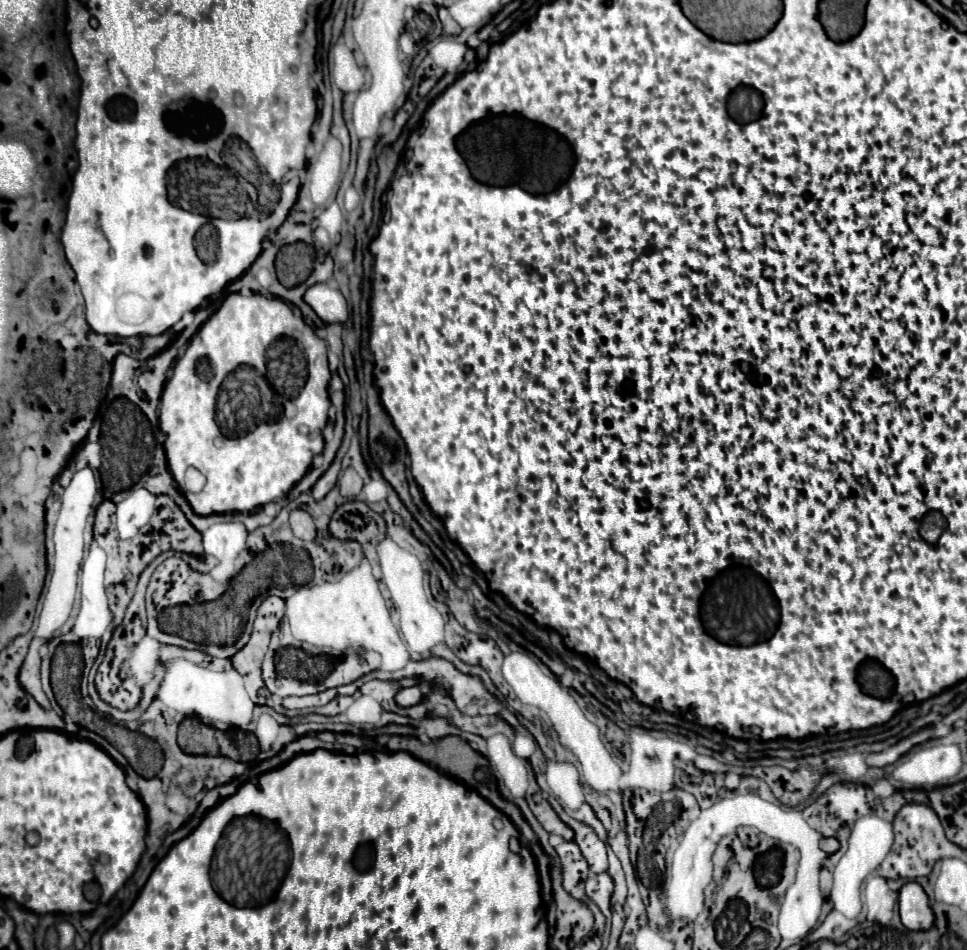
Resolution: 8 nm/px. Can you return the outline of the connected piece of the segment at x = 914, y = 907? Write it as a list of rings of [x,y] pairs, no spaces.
[[[906,882],[898,892],[900,920],[908,930],[928,930],[934,922],[934,914],[928,904],[928,896],[918,882]]]

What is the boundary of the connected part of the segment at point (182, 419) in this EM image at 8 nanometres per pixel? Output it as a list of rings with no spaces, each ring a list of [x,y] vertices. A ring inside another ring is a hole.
[[[230,294],[230,296],[228,296],[228,298],[226,298],[226,300],[224,300],[224,304],[222,304],[222,306],[220,306],[220,310],[218,310],[218,312],[216,312],[216,314],[214,314],[214,316],[210,316],[210,318],[208,318],[208,320],[206,320],[206,322],[204,322],[204,326],[200,326],[200,330],[198,330],[198,332],[196,332],[196,334],[194,334],[194,338],[192,338],[192,340],[190,340],[190,344],[188,344],[188,348],[186,348],[186,352],[184,352],[184,356],[180,356],[180,358],[178,358],[178,360],[176,360],[176,364],[174,364],[174,374],[172,374],[172,378],[168,378],[168,382],[166,382],[166,386],[164,386],[164,392],[162,392],[162,398],[160,398],[160,412],[158,412],[158,414],[160,414],[160,430],[162,430],[162,432],[164,432],[164,436],[166,436],[166,438],[164,438],[164,452],[166,452],[166,460],[168,460],[168,468],[170,468],[170,474],[172,474],[172,478],[174,478],[174,480],[176,480],[176,482],[178,482],[178,484],[184,484],[184,472],[186,472],[186,468],[188,468],[188,466],[194,466],[194,468],[196,468],[196,470],[200,470],[200,472],[202,472],[202,474],[204,474],[204,476],[206,476],[206,486],[204,486],[204,490],[202,490],[202,492],[200,492],[200,494],[184,494],[184,496],[186,496],[186,500],[188,500],[188,504],[190,504],[190,506],[192,506],[192,510],[194,510],[194,512],[196,512],[196,514],[198,514],[198,516],[210,516],[210,514],[230,514],[230,512],[242,512],[242,514],[244,514],[244,512],[250,512],[250,510],[254,510],[254,508],[258,508],[258,506],[264,506],[264,504],[268,504],[268,502],[272,502],[272,500],[278,500],[278,498],[280,498],[280,496],[284,496],[284,494],[288,494],[288,490],[290,490],[290,488],[292,488],[292,486],[294,486],[294,484],[296,484],[296,482],[298,482],[298,480],[300,480],[300,478],[302,478],[302,476],[304,476],[304,474],[306,474],[306,472],[308,472],[308,468],[310,468],[310,462],[312,462],[312,458],[314,458],[314,456],[316,456],[316,454],[320,454],[320,452],[322,452],[322,448],[324,448],[324,440],[322,440],[322,428],[324,428],[324,426],[326,426],[326,422],[328,422],[328,408],[330,408],[330,398],[328,398],[328,380],[330,380],[330,370],[328,370],[328,360],[326,360],[326,342],[324,342],[324,340],[322,340],[322,338],[318,338],[318,336],[316,336],[316,334],[314,334],[314,330],[312,330],[312,328],[310,328],[310,326],[306,326],[306,324],[304,324],[304,320],[302,320],[302,318],[300,318],[300,316],[294,316],[294,312],[292,312],[292,308],[290,308],[290,304],[286,304],[286,302],[282,302],[282,300],[280,300],[280,298],[272,298],[272,296],[262,296],[262,294],[252,294],[252,296],[242,296],[242,294]],[[290,340],[294,340],[294,344],[296,344],[296,346],[298,346],[298,350],[300,350],[300,352],[298,352],[298,350],[296,350],[296,348],[292,348],[292,354],[290,354]],[[288,354],[290,354],[290,356],[292,356],[292,364],[290,364],[290,366],[284,366],[284,370],[282,370],[282,380],[280,380],[280,374],[278,374],[278,378],[274,378],[274,380],[272,380],[272,386],[274,386],[274,390],[276,390],[276,394],[278,394],[278,396],[284,396],[284,398],[286,398],[286,400],[284,400],[284,415],[283,415],[283,416],[281,416],[281,417],[280,417],[280,420],[278,420],[278,422],[276,422],[276,424],[272,424],[272,426],[268,426],[268,424],[262,424],[262,426],[258,426],[258,428],[256,428],[256,430],[254,430],[254,434],[248,434],[248,436],[244,436],[244,438],[240,438],[240,440],[228,440],[228,438],[224,438],[224,436],[222,436],[222,434],[220,434],[220,428],[218,428],[218,426],[216,426],[216,422],[214,422],[214,408],[216,408],[216,396],[218,396],[218,388],[220,388],[220,384],[222,384],[222,380],[224,380],[224,378],[226,378],[226,376],[228,376],[228,374],[230,374],[230,372],[232,372],[232,370],[236,370],[236,368],[238,368],[238,366],[240,366],[240,364],[246,364],[246,366],[252,366],[252,368],[256,368],[256,372],[258,372],[258,374],[262,374],[262,376],[264,376],[264,374],[266,374],[266,372],[268,372],[268,364],[266,364],[266,362],[270,362],[270,364],[284,364],[284,358],[286,358],[286,356],[288,356]]]

